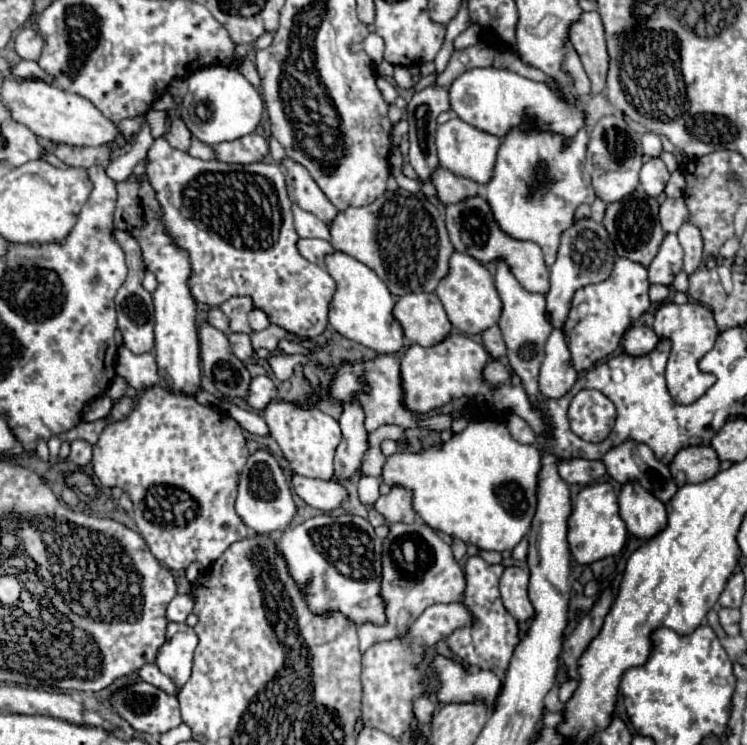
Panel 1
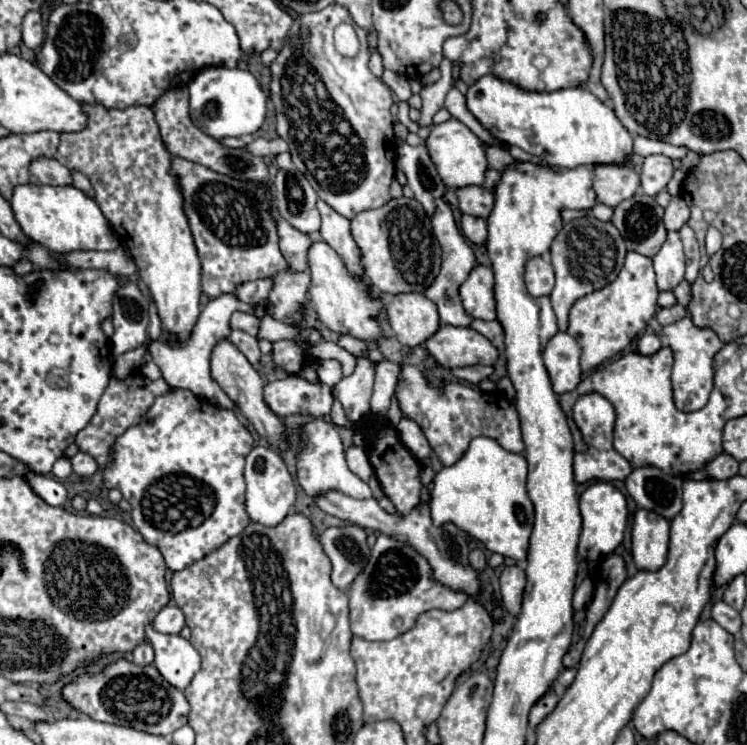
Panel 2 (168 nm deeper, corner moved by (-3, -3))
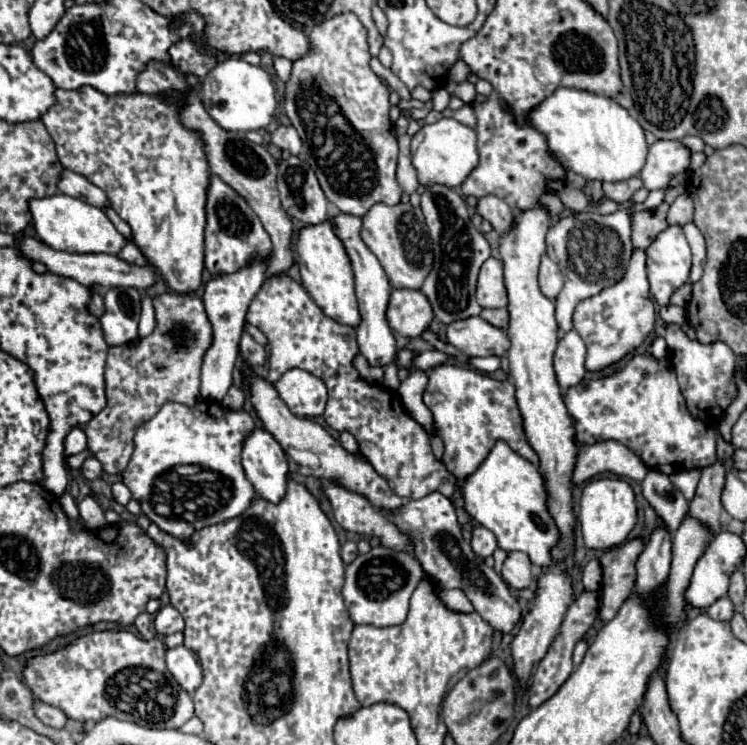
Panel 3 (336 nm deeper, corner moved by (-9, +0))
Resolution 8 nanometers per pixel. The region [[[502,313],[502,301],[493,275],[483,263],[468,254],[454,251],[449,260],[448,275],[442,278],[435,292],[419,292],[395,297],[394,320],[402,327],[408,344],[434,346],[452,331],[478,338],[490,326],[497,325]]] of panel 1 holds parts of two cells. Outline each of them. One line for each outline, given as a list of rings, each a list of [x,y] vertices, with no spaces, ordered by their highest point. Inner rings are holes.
[[[454,251],[449,260],[448,275],[442,278],[435,290],[442,302],[447,318],[458,333],[478,338],[490,326],[497,325],[502,313],[502,301],[496,290],[493,275],[483,263],[468,254]]]
[[[435,292],[411,293],[395,297],[392,315],[402,327],[408,344],[434,346],[454,331]]]

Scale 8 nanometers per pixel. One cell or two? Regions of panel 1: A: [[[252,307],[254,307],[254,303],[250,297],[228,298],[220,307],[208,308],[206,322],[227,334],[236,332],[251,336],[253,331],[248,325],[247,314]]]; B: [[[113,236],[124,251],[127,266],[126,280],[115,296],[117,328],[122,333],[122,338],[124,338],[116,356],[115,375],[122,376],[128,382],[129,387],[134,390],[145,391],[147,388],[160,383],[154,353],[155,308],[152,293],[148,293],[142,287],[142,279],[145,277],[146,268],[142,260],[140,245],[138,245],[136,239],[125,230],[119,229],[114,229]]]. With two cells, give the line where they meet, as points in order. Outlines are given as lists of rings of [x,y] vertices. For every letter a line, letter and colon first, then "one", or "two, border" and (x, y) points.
A: two, border (220, 307), (221, 311), (228, 316), (228, 329), (230, 331)
B: two, border (122, 345), (137, 354), (153, 351)

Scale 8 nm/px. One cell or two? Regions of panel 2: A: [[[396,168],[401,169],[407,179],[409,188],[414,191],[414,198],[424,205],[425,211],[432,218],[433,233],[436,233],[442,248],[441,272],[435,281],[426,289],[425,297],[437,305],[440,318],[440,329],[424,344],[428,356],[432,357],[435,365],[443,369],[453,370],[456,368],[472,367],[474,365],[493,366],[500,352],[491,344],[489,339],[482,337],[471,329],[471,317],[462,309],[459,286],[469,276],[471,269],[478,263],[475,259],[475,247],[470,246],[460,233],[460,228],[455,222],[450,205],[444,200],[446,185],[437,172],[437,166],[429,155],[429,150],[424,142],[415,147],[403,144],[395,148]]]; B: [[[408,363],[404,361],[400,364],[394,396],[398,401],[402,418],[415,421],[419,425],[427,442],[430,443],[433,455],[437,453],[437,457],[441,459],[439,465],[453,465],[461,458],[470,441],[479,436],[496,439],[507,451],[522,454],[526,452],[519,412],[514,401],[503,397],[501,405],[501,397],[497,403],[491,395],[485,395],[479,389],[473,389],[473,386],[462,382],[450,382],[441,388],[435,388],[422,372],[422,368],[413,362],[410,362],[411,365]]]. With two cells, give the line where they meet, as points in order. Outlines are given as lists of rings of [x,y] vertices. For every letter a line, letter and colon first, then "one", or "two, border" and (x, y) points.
A: two, border (440, 324), (446, 323), (457, 327), (469, 327)
B: one

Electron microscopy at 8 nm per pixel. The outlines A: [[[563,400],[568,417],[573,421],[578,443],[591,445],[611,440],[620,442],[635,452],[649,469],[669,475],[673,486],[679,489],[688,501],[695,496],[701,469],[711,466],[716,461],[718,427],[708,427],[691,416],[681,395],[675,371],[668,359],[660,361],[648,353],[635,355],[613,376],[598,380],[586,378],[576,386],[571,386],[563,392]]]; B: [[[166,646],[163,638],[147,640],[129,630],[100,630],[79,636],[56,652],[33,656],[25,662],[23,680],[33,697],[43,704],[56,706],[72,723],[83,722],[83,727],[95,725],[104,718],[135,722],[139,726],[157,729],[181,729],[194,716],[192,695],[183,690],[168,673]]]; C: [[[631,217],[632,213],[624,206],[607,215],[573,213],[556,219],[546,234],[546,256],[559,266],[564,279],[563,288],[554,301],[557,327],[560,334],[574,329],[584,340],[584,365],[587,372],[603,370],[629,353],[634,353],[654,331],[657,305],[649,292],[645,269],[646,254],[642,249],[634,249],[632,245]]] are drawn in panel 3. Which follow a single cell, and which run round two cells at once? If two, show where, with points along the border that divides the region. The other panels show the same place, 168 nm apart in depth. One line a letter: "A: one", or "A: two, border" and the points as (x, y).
A: two, border (700, 469), (695, 467), (677, 470), (669, 475)
B: one
C: two, border (634, 249), (620, 279), (596, 294), (586, 297), (574, 308), (571, 317), (574, 328)

